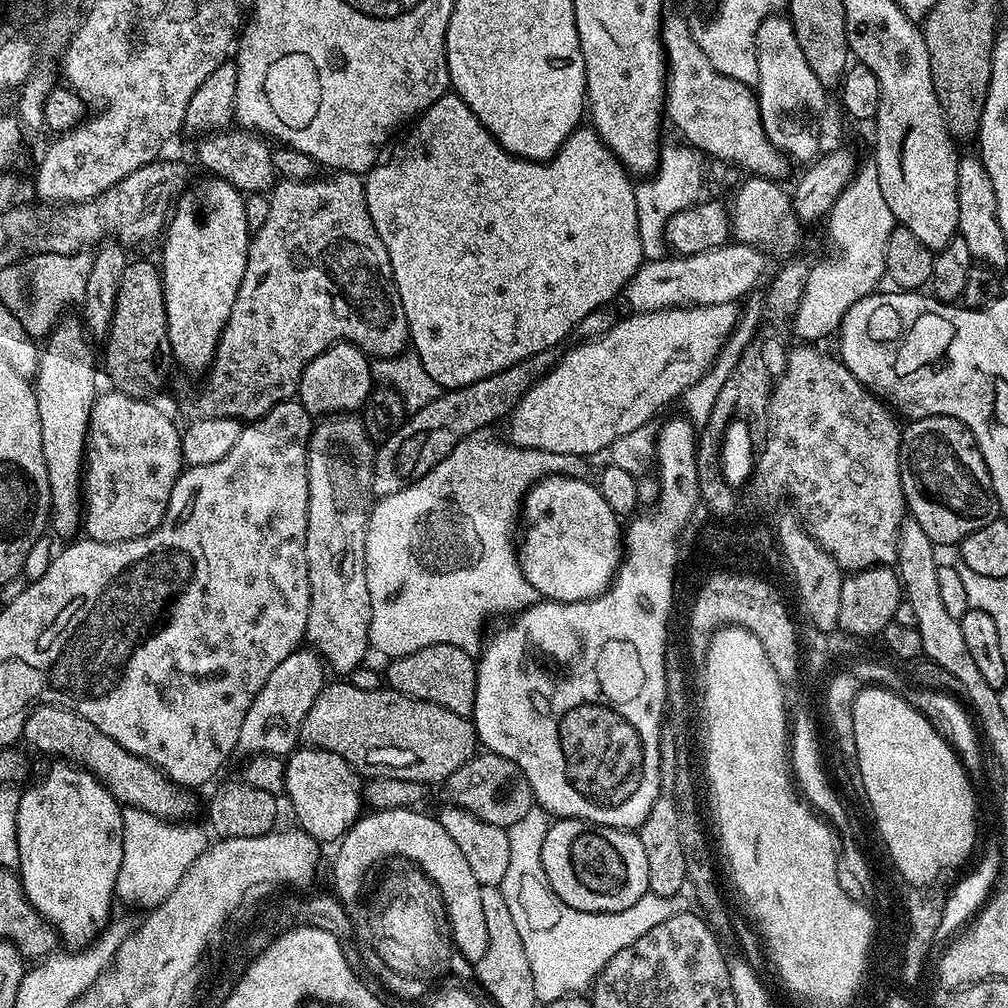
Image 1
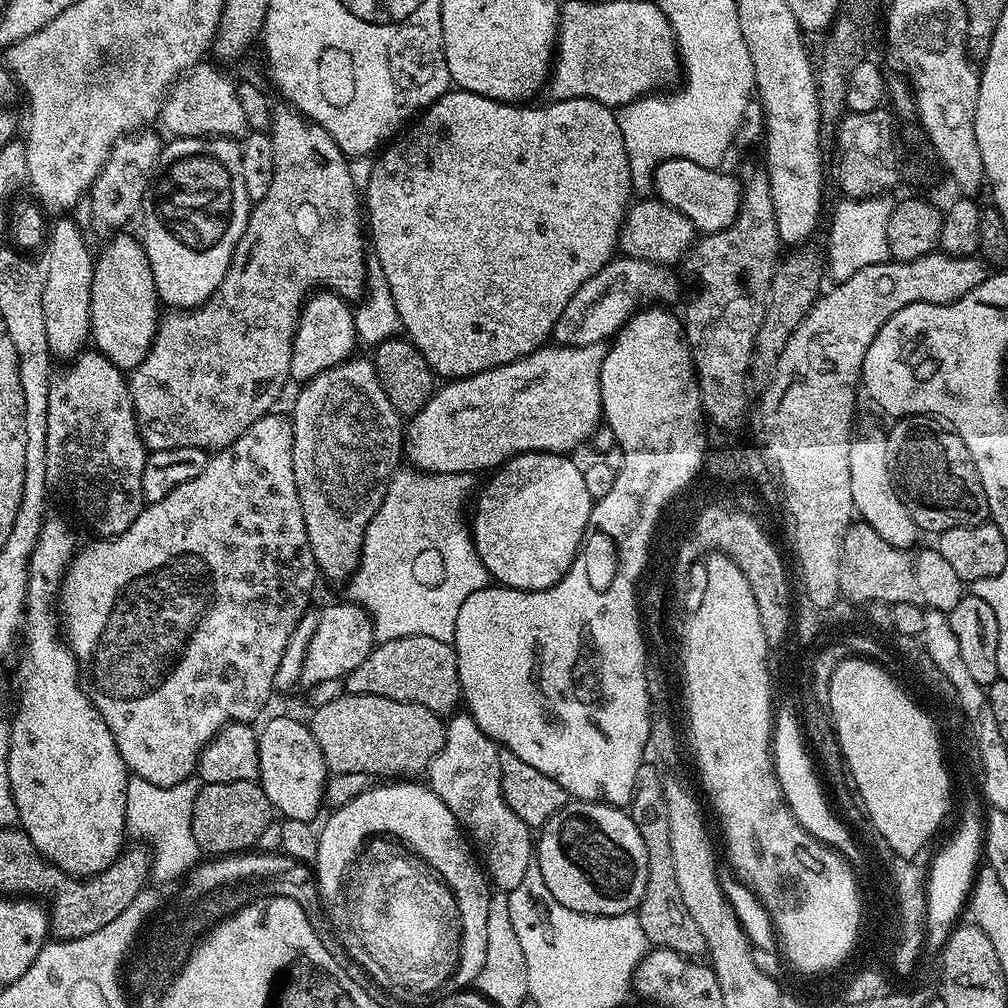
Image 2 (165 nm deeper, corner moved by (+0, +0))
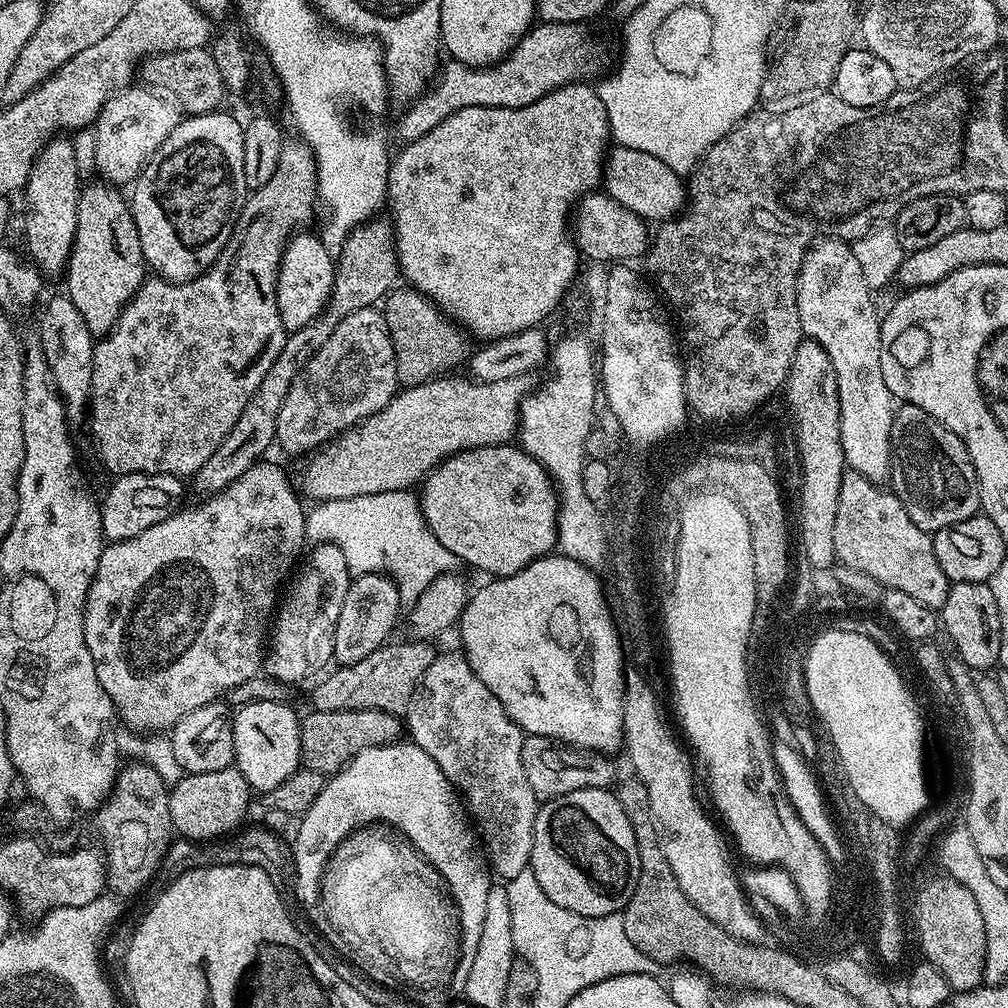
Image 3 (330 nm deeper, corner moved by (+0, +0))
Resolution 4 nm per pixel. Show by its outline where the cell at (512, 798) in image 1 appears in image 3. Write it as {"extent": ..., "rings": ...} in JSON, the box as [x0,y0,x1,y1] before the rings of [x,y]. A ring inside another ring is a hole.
{"extent":[522,735,616,801],"rings":[[[525,735],[522,746],[522,770],[526,770],[526,778],[530,782],[530,790],[534,790],[537,801],[553,800],[562,794],[570,794],[574,790],[587,788],[611,789],[616,780],[616,764],[611,755],[591,750],[573,750],[558,740],[545,736]]]}

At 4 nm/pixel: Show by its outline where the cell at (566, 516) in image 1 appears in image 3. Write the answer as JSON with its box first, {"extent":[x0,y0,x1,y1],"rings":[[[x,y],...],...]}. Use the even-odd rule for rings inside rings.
{"extent":[418,443,558,578],"rings":[[[515,443],[471,448],[454,454],[433,468],[422,481],[418,492],[426,526],[454,554],[457,561],[469,564],[492,578],[513,576],[530,562],[549,555],[557,547],[556,506],[558,497],[548,471]]]}

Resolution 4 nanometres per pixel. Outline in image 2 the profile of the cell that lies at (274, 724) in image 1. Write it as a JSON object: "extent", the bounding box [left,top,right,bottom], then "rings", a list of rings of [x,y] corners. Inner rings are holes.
{"extent":[300,602,377,686],"rings":[[[355,602],[328,604],[316,616],[314,634],[308,643],[306,658],[302,662],[300,684],[311,686],[330,678],[349,676],[371,654],[377,643],[372,629],[372,616],[364,607]]]}

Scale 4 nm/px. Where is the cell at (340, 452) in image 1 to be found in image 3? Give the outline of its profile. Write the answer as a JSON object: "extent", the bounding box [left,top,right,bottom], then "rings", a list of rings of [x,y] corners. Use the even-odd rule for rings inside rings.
{"extent":[276,307,397,457],"rings":[[[375,307],[358,310],[342,318],[342,322],[338,322],[334,334],[326,338],[322,350],[318,350],[318,354],[310,358],[310,362],[294,382],[290,394],[286,394],[286,402],[282,402],[282,410],[278,410],[276,444],[296,456],[302,455],[301,457],[323,449],[329,442],[335,441],[345,432],[357,427],[369,416],[382,411],[392,401],[397,391],[394,342],[390,338],[390,330],[386,326],[383,311]]]}

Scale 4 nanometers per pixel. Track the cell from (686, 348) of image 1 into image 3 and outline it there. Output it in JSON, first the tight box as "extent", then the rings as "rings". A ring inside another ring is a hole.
{"extent":[298,376,530,502],"rings":[[[515,376],[504,382],[482,382],[471,378],[463,378],[464,380],[452,380],[456,378],[437,378],[428,381],[427,384],[419,384],[413,388],[404,388],[397,391],[392,397],[392,401],[378,414],[369,416],[359,426],[347,431],[343,436],[339,437],[331,446],[325,447],[323,450],[317,450],[307,457],[308,465],[304,468],[304,473],[300,476],[300,484],[298,480],[298,488],[305,497],[309,496],[309,501],[319,502],[321,500],[345,500],[346,498],[358,498],[362,494],[382,494],[383,492],[402,492],[412,490],[423,481],[424,477],[437,468],[443,460],[448,460],[454,454],[466,452],[471,448],[485,448],[486,446],[496,446],[497,444],[509,443],[517,435],[520,426],[520,401],[529,395],[530,382],[528,376]]]}

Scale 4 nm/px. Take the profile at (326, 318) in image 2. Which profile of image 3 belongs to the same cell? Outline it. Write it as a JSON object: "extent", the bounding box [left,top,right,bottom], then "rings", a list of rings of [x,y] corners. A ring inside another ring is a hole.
{"extent":[276,231,336,330],"rings":[[[301,231],[284,247],[284,261],[280,264],[280,277],[276,287],[278,314],[282,314],[285,329],[295,330],[314,322],[328,305],[336,277],[336,260],[319,235]]]}

